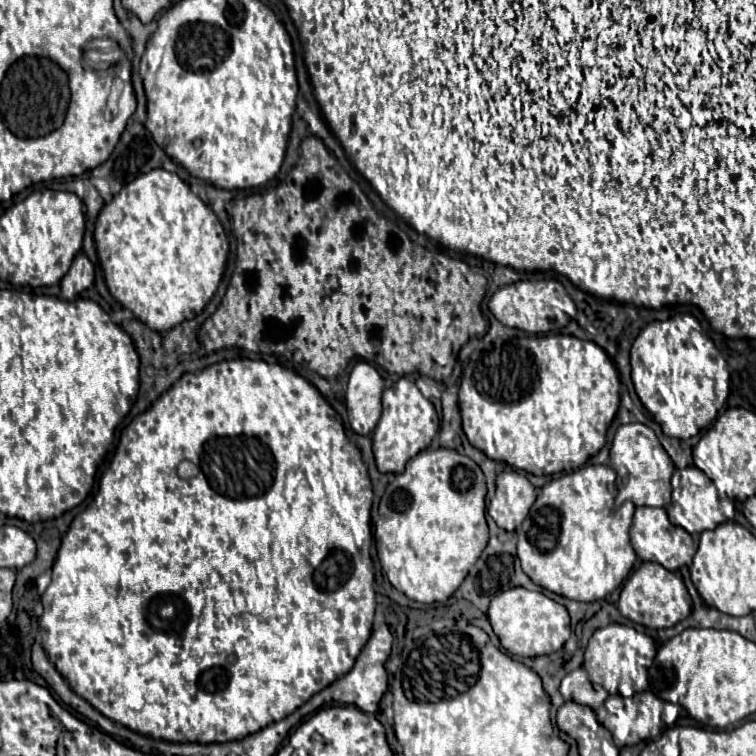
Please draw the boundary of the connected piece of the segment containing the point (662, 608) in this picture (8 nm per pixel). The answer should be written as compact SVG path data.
M643 562L623 584L621 596L617 602L619 612L633 620L635 624L647 628L669 628L685 620L691 614L691 596L678 572L669 572L667 568L655 562Z

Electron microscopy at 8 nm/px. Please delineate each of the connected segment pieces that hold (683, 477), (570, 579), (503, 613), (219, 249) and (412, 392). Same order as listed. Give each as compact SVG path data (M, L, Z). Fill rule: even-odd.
M697 466L676 469L671 486L671 504L670 509L667 509L669 519L673 525L681 526L690 534L713 530L717 524L733 519L736 514L734 501L729 498L729 502L720 502L715 484Z
M603 464L583 466L571 474L551 480L539 490L535 504L531 506L527 518L517 532L517 558L523 572L541 588L581 602L595 602L611 594L623 584L635 564L635 552L629 542L629 526L633 518L633 502L623 502L615 510L615 470Z
M509 588L497 594L489 604L489 622L493 626L495 636L499 638L501 646L513 656L543 656L553 654L563 648L565 640L571 634L569 628L569 614L567 610L557 604L555 600L547 598L541 592L531 592L525 588Z
M163 168L135 178L105 204L93 236L109 292L155 332L195 318L209 304L229 252L213 210L177 174Z
M401 378L391 388L383 392L383 414L373 430L373 454L379 472L399 474L405 470L407 460L411 460L421 450L429 448L439 428L439 418L433 404L419 392L415 382Z

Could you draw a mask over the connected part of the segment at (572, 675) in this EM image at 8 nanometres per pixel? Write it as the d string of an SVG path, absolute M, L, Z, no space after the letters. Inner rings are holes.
M583 668L569 672L562 679L559 690L565 701L585 704L585 706L591 706L593 710L597 710L609 696L609 692L603 690L603 686L591 684L591 680Z

